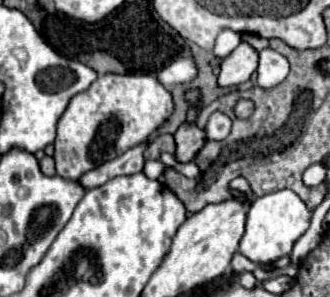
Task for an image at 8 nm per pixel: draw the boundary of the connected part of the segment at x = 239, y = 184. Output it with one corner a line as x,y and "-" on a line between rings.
241,176
231,181
231,189
244,193
250,204
252,204
255,199
248,182

